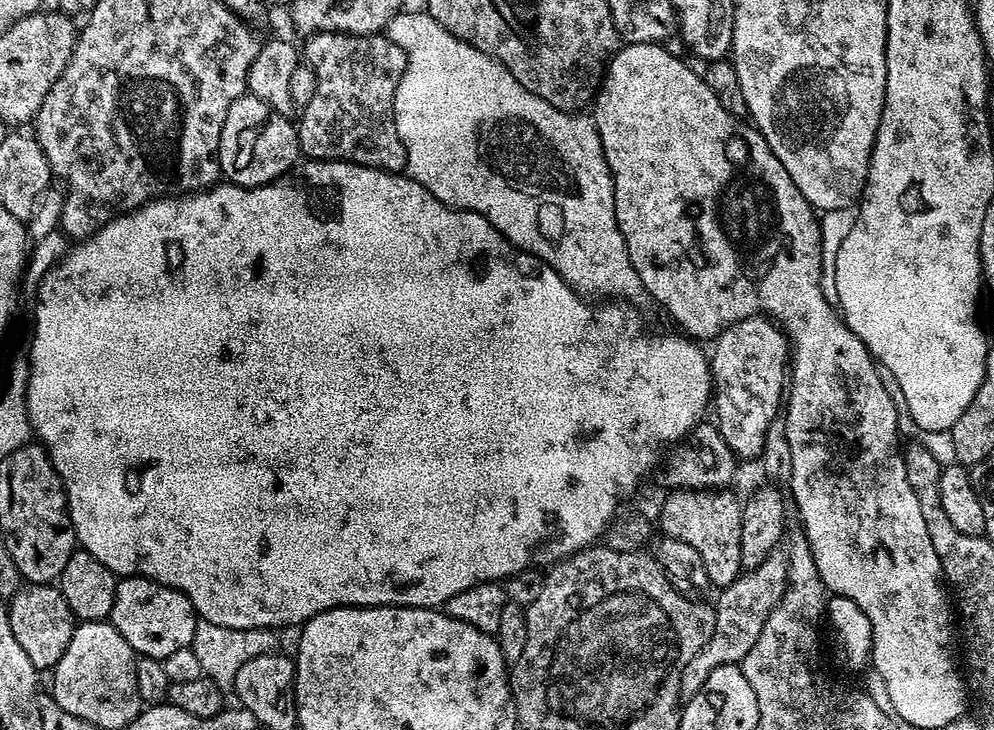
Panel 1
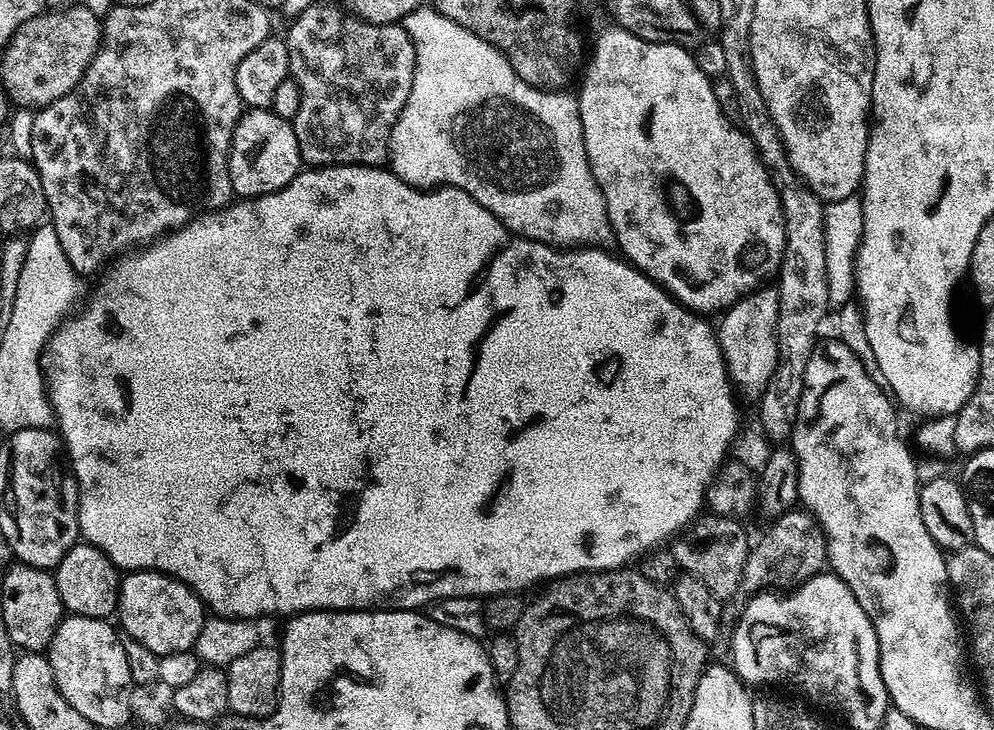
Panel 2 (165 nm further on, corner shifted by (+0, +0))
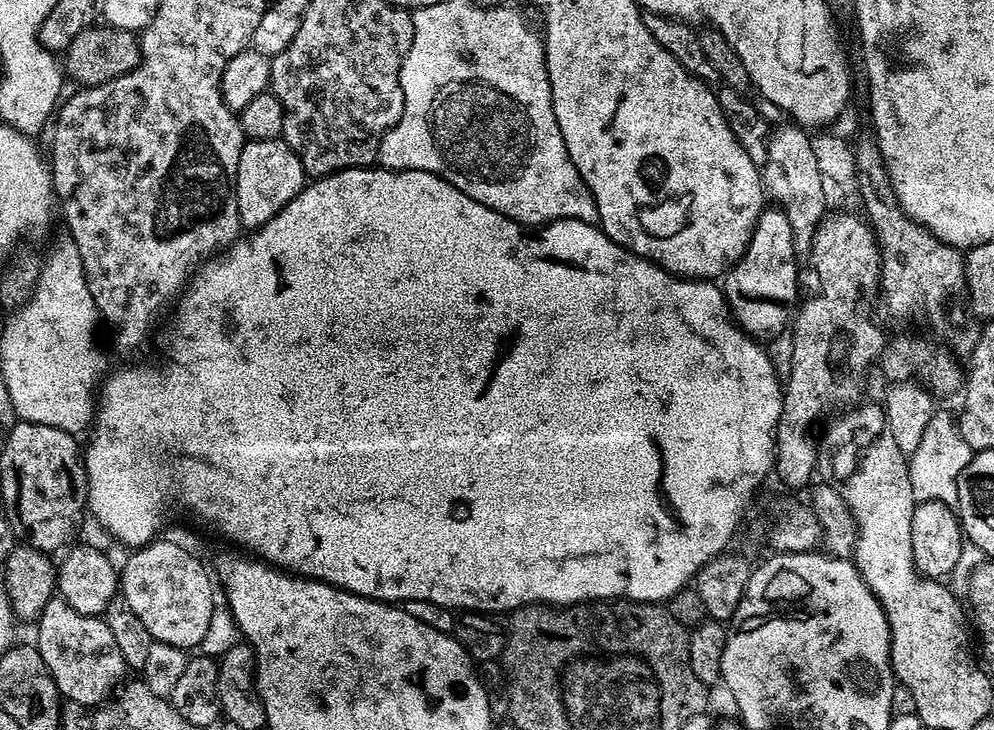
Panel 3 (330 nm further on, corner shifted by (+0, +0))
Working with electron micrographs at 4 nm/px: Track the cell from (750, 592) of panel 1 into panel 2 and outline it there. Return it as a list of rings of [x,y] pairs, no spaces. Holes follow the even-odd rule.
[[[793,510],[784,512],[771,521],[772,525],[764,532],[760,541],[751,545],[746,566],[744,567],[743,587],[748,590],[764,590],[769,586],[776,586],[779,580],[792,580],[791,582],[803,582],[812,576],[821,575],[828,564],[828,540],[824,536],[824,530],[812,512],[808,510]]]

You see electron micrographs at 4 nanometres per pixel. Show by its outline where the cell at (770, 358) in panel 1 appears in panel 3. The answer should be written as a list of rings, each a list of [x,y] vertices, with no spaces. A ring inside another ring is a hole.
[[[775,206],[761,212],[748,248],[728,269],[722,280],[722,291],[728,301],[728,311],[743,332],[760,342],[769,342],[790,324],[790,312],[784,303],[796,292],[796,259],[798,253],[786,222],[786,214]]]

